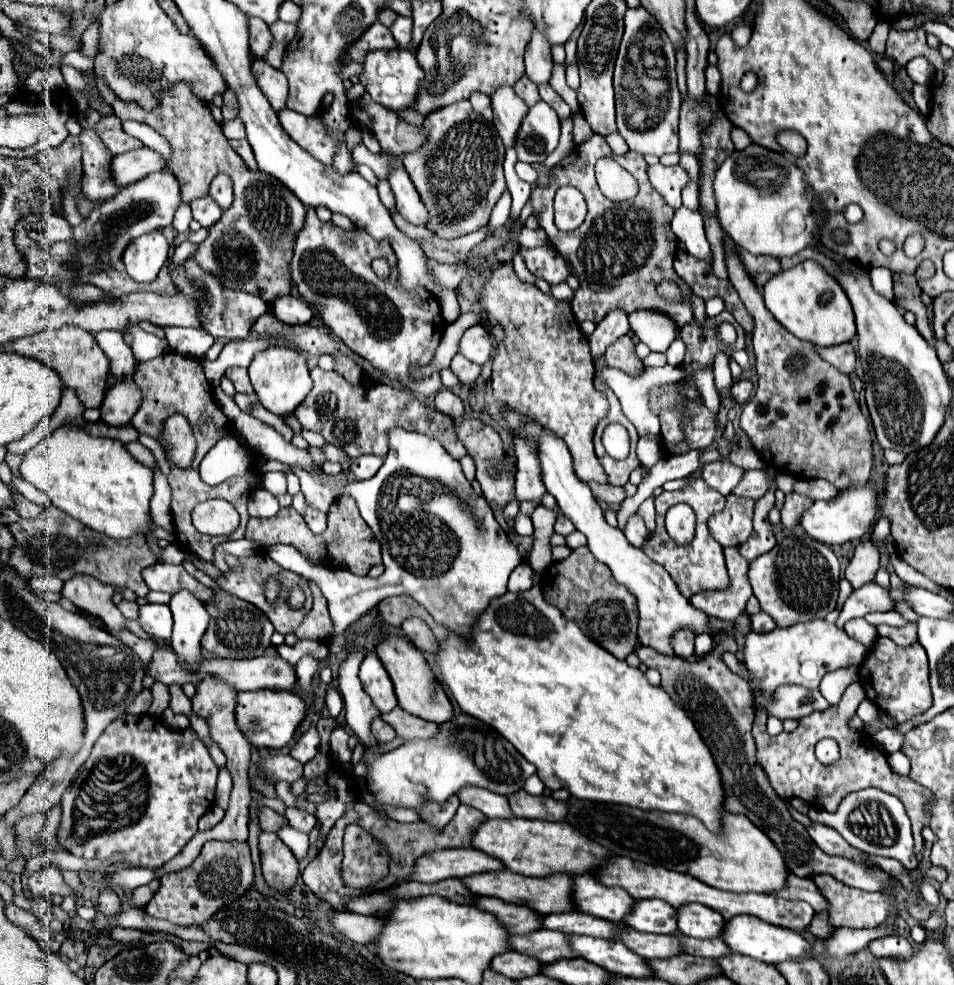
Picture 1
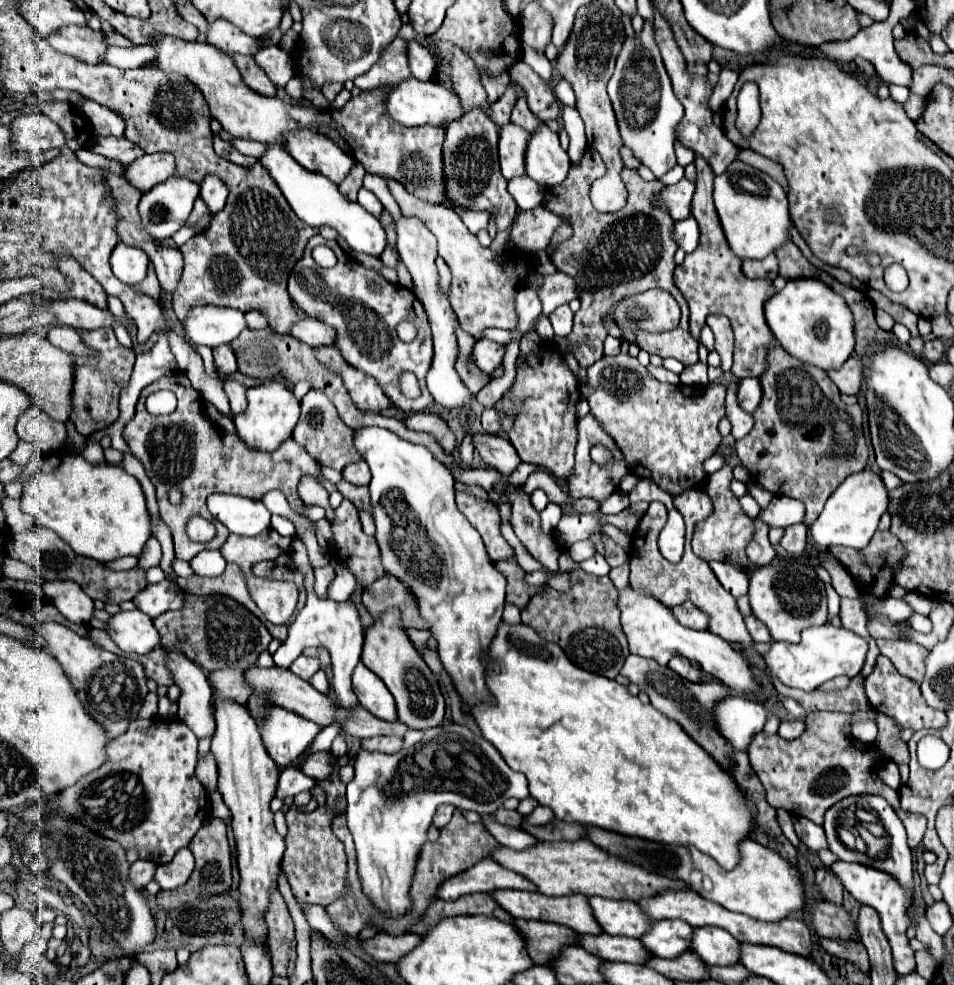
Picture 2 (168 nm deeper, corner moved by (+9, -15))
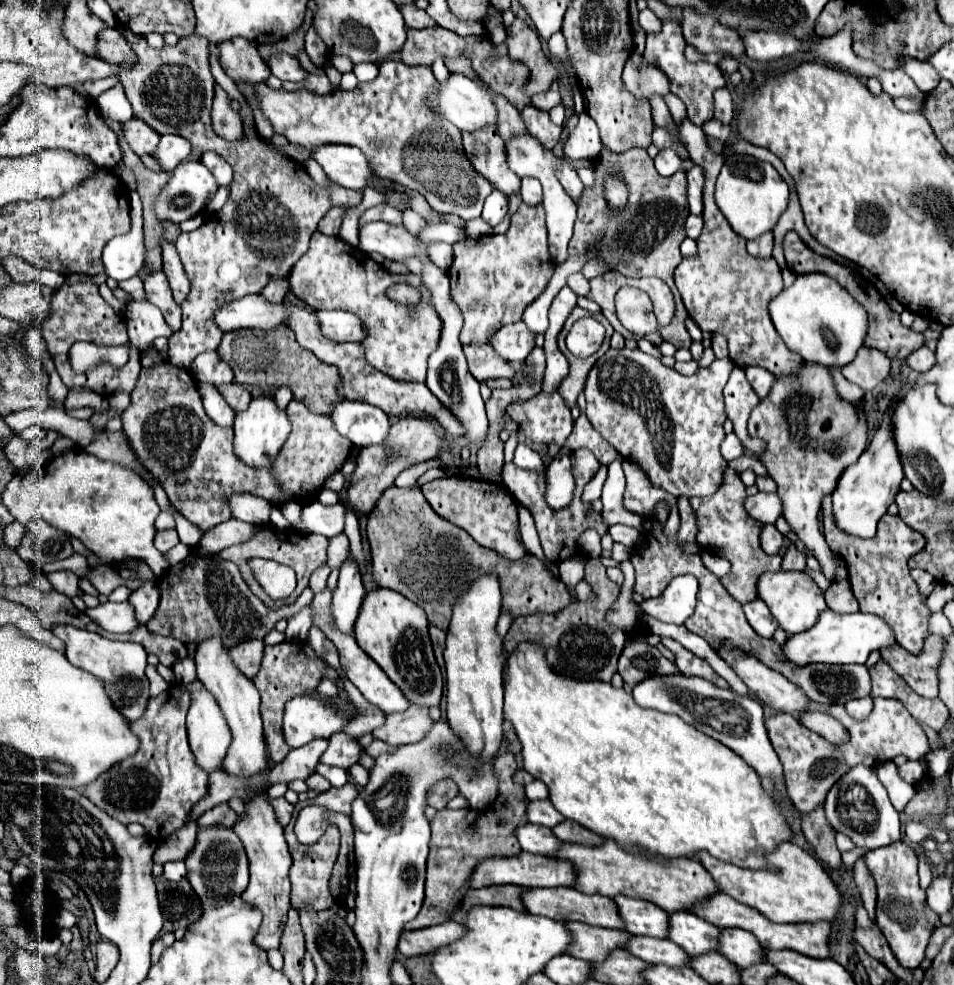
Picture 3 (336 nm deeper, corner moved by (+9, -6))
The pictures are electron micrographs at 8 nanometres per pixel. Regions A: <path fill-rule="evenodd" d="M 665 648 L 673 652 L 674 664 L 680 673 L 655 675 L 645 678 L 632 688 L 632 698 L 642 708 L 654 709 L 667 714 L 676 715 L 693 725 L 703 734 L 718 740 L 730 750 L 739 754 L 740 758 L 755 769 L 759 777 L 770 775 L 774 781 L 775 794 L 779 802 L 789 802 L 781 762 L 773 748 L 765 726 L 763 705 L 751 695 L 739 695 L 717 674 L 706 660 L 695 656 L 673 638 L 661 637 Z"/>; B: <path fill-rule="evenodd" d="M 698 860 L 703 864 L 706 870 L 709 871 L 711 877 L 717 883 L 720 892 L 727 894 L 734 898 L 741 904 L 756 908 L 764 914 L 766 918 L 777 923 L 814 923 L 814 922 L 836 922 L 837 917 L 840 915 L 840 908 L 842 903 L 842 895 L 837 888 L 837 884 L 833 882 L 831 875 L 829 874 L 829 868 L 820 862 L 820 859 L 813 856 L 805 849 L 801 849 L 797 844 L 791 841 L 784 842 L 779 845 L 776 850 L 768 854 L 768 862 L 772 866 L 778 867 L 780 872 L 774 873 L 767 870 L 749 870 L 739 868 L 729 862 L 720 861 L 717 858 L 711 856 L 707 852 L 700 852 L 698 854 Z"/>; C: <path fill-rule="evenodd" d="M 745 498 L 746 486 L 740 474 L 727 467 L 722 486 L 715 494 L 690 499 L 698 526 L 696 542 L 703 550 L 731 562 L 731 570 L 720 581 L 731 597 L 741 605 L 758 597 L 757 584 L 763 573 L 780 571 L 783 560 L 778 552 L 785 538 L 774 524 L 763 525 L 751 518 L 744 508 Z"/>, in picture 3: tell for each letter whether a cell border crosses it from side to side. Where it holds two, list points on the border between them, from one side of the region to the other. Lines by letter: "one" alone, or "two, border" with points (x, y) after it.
A: two, border (680, 673), (698, 675), (718, 687), (730, 689)
B: one
C: two, border (764, 525), (759, 534), (760, 545), (767, 553), (777, 553)

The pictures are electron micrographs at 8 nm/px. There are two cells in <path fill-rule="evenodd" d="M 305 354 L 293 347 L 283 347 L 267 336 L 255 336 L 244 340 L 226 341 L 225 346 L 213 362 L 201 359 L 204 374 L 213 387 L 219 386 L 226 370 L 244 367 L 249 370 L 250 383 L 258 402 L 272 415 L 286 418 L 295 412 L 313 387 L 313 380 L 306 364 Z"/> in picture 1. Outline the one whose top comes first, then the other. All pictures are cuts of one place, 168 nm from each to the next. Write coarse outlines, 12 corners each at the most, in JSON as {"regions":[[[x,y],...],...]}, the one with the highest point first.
{"regions":[[[267,336],[226,341],[204,374],[219,386],[226,370],[250,367],[257,352],[275,341]],[[274,343],[249,370],[272,415],[295,412],[313,387],[305,354]]]}

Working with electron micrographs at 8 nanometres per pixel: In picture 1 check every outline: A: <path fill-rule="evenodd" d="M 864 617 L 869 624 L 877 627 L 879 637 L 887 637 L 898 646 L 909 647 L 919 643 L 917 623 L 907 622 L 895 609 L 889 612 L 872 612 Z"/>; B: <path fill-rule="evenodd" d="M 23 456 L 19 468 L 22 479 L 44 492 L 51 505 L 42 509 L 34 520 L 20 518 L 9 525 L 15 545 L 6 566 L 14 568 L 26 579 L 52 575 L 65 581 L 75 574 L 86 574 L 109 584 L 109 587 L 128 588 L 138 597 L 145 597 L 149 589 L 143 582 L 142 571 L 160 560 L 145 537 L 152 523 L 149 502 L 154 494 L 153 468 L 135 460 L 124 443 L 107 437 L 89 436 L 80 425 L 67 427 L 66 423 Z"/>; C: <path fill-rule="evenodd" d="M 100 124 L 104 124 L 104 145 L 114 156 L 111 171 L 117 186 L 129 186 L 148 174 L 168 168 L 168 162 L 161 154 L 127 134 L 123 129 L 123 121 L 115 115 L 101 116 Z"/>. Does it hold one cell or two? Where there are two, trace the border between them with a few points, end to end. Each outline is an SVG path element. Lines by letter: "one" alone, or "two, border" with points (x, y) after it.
A: two, border (909, 623), (900, 627), (887, 624), (876, 626)
B: two, border (51, 505), (91, 529), (115, 539), (128, 537), (133, 533), (144, 535)
C: two, border (143, 145), (128, 150), (114, 156)

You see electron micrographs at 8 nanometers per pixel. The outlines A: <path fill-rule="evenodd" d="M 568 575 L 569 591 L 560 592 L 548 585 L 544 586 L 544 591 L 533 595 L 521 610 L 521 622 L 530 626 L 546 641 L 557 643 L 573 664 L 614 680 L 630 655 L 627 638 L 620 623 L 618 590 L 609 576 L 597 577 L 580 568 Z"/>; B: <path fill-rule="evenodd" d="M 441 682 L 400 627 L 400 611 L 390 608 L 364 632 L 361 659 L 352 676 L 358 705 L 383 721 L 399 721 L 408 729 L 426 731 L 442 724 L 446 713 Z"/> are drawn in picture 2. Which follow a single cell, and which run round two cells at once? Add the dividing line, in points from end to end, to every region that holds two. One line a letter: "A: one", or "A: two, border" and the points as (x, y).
A: one
B: two, border (360, 662), (390, 692), (394, 700), (398, 720)

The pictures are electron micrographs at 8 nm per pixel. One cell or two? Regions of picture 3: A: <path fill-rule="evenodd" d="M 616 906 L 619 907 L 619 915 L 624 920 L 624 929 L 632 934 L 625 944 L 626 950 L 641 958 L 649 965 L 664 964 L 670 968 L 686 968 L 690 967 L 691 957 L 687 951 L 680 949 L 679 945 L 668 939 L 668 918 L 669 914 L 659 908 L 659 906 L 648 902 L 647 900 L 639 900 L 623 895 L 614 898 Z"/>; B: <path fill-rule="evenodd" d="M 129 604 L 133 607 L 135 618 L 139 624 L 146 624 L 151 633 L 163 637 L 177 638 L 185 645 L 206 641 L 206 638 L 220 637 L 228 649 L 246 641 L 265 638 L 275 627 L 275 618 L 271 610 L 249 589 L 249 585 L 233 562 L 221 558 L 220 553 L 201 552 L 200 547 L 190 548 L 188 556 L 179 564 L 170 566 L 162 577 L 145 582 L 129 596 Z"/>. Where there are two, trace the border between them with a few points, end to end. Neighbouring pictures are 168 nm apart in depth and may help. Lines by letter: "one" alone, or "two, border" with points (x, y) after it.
A: two, border (632, 935), (648, 935), (650, 937), (667, 939)
B: two, border (154, 580), (159, 593), (158, 605), (146, 623)

